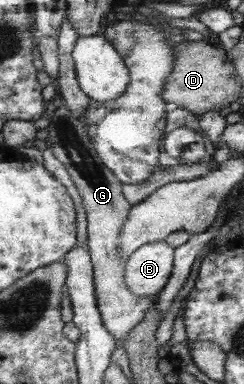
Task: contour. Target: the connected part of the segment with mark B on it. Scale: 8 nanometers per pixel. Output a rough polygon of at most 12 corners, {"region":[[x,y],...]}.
{"region":[[143,245],[127,260],[127,286],[155,301],[174,274],[176,248]]}

